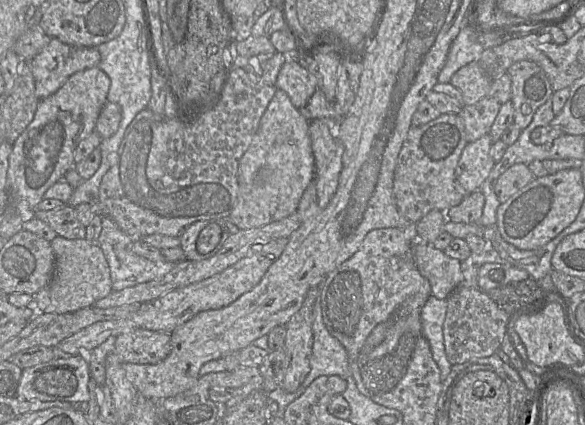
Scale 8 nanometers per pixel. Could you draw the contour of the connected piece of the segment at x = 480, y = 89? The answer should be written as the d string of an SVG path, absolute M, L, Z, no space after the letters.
M473 61L460 68L450 83L461 91L466 105L473 105L489 95L492 81L480 61Z

